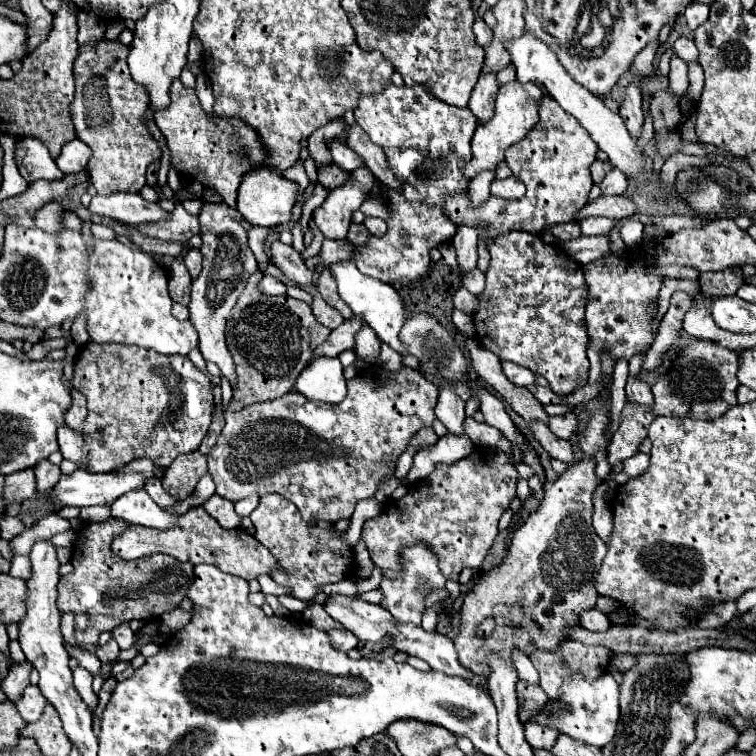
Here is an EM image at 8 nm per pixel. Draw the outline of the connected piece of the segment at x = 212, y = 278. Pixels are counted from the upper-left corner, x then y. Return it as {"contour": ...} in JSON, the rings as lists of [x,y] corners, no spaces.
{"contour":[[[203,202],[199,212],[201,222],[201,254],[203,254],[203,270],[197,280],[193,280],[191,288],[191,302],[189,302],[189,320],[193,322],[199,334],[199,350],[205,360],[211,360],[219,366],[223,376],[235,384],[235,364],[225,346],[225,322],[235,306],[237,298],[245,290],[247,278],[257,270],[257,260],[247,244],[247,230],[235,218],[237,212],[231,210],[227,204],[209,204]]]}

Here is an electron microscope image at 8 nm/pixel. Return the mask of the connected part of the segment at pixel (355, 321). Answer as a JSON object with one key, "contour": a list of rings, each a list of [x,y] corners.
{"contour":[[[359,314],[351,320],[345,320],[339,328],[331,332],[331,336],[321,346],[315,348],[313,356],[339,356],[343,350],[353,350],[355,332],[359,332],[361,326],[365,326],[365,322],[363,318],[359,318]]]}

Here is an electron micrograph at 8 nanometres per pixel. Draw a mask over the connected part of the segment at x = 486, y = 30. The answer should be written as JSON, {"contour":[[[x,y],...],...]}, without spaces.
{"contour":[[[477,18],[477,20],[475,20],[473,32],[475,32],[475,36],[477,36],[477,44],[479,44],[479,46],[487,46],[487,42],[491,42],[493,32],[491,32],[491,28],[485,24],[483,18]]]}

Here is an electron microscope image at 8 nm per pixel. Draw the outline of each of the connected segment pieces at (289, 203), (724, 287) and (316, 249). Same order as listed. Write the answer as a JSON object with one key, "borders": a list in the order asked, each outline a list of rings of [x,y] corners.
{"borders":[[[[267,168],[253,170],[243,178],[243,186],[239,186],[239,202],[237,202],[237,212],[245,222],[251,226],[279,226],[291,220],[291,208],[295,206],[297,198],[297,184],[283,178],[277,172],[271,172]]],[[[729,268],[729,270],[723,270],[723,272],[701,274],[699,284],[703,286],[703,292],[707,292],[711,296],[735,294],[739,290],[739,286],[743,286],[741,268]]],[[[309,223],[309,225],[311,226],[315,236],[312,243],[308,247],[306,247],[305,250],[303,250],[303,254],[301,254],[304,260],[319,254],[322,243],[324,241],[324,237],[319,231],[318,227],[315,224],[311,223]]]]}

